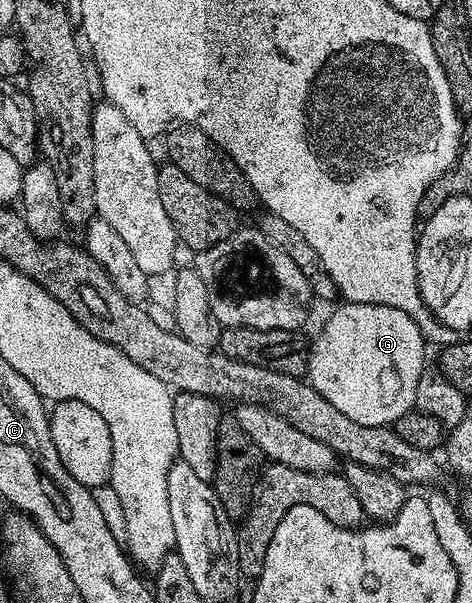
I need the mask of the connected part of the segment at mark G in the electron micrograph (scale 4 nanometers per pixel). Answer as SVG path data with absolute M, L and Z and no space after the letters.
M340 303L336 307L316 342L311 342L307 380L342 415L350 415L350 419L370 427L392 427L416 403L418 379L426 368L422 331L398 307L370 303Z

